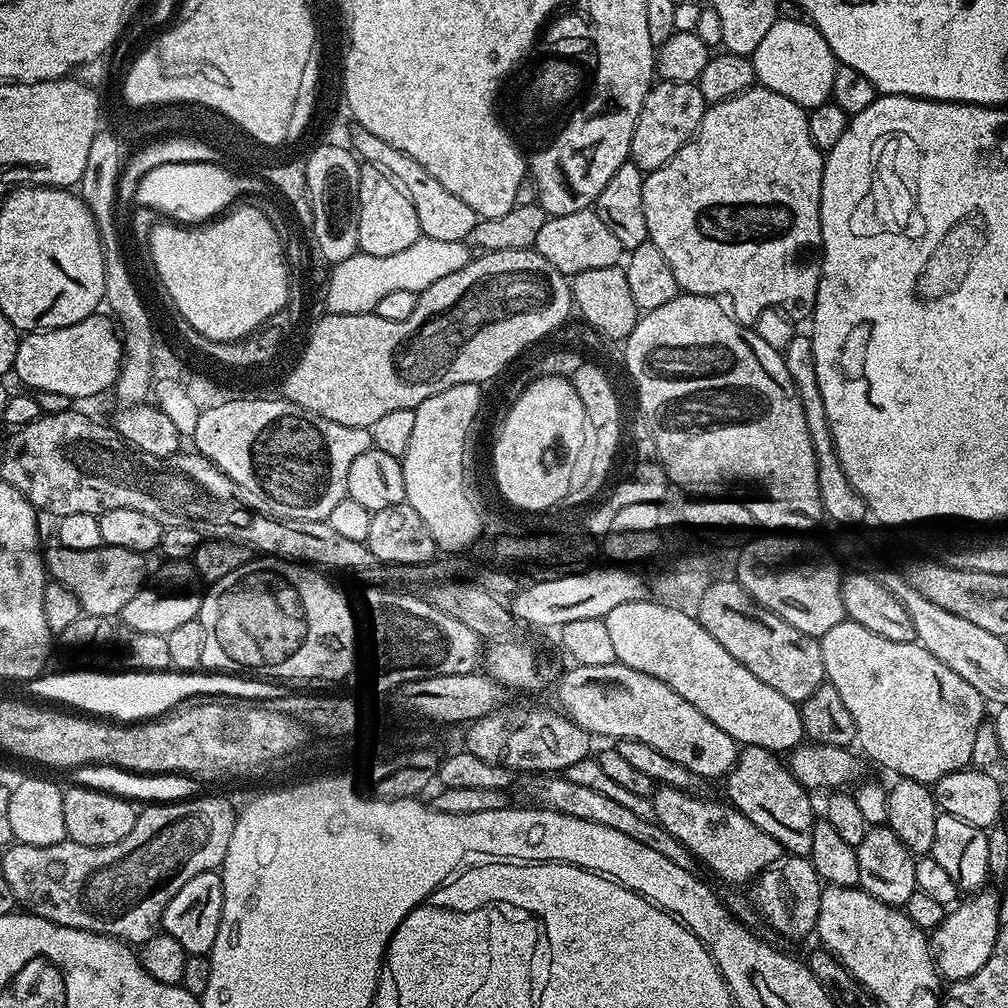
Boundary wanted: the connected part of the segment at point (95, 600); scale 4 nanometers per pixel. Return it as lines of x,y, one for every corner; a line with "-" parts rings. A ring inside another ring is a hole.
53,546
46,552
46,568
51,579
64,584
76,595
80,607
89,616
119,617
121,610
145,583
145,557
138,552
101,546
94,550
70,550

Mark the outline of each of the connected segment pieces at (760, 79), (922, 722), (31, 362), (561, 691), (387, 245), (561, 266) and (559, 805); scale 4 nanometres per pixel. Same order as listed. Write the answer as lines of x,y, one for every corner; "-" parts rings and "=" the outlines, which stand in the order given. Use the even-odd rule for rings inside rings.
778,18
774,26
766,30
762,42
758,42
758,50
752,52
750,59
759,87
774,90
790,98
790,102
798,102
798,106
811,110
829,103
838,61
815,24
799,19
=
845,618
838,626
830,626
824,636
819,637
822,650
822,666
827,683
838,690
850,718
854,718
856,740
864,747
863,755
869,761
881,764
897,777
917,780
932,786
946,774
957,772
971,765
970,754
974,750
974,734
986,718
986,701
970,683
943,665
917,642
890,642
858,626
858,622
=
93,314
87,316
82,322
74,322
74,326
62,326
61,328
45,328
38,332
27,333
21,339
16,351
16,363
14,376
21,380
23,387
36,392
53,392
54,394
66,394
73,401
80,402
83,396
96,396
115,385
120,376
120,366
124,363
124,346
118,325
111,315
=
580,662
556,684
556,700
559,711
570,717
582,730
593,737
612,736
613,741
633,740
646,742
686,766
695,776
727,777
729,770
736,765
738,745
726,730
718,730
702,710
694,710
682,694
674,694
666,682
642,674
619,662
=
366,163
360,164
360,173
358,174
358,249
366,254
374,254
378,258
386,258
386,254
399,254
401,250
406,250
406,246
414,246
414,242
421,237
420,227
418,226
418,214
414,214
414,206
410,202
410,198
404,193
396,181
391,180
385,172
378,170
374,166
=
592,208
578,210
578,214
548,216
534,245
536,252
554,266
563,276
574,277
582,270
602,270
602,266
617,267
625,255
626,249
617,236
610,231
610,226
-
621,255
621,256
620,256
=
536,774
521,786
520,792
525,796
525,801
531,802
538,808
549,808
558,814
570,814
570,818
586,818
586,822
598,822
598,826
610,826
610,830
619,830
629,838
634,838
634,842
642,842
642,846
650,846
650,850
658,850
658,854
670,858
677,866
682,866
682,870
696,872
698,861
692,855
692,851
674,834
670,834
661,824
655,820
638,818
626,806
614,802
614,798
606,798
606,794
601,794
599,790
590,790
587,786
577,786
575,782
570,782
564,774

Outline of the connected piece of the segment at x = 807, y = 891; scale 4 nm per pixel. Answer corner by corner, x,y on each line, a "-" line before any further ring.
781,855
770,866
766,866
755,880
751,881
752,900
760,916
776,931
792,940
812,936
818,922
818,906
822,881
807,856

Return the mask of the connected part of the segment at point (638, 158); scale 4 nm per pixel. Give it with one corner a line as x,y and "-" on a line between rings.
669,80
653,83
634,126
631,163
647,174
670,162
670,158
700,131
705,107
702,90
696,84
675,84

